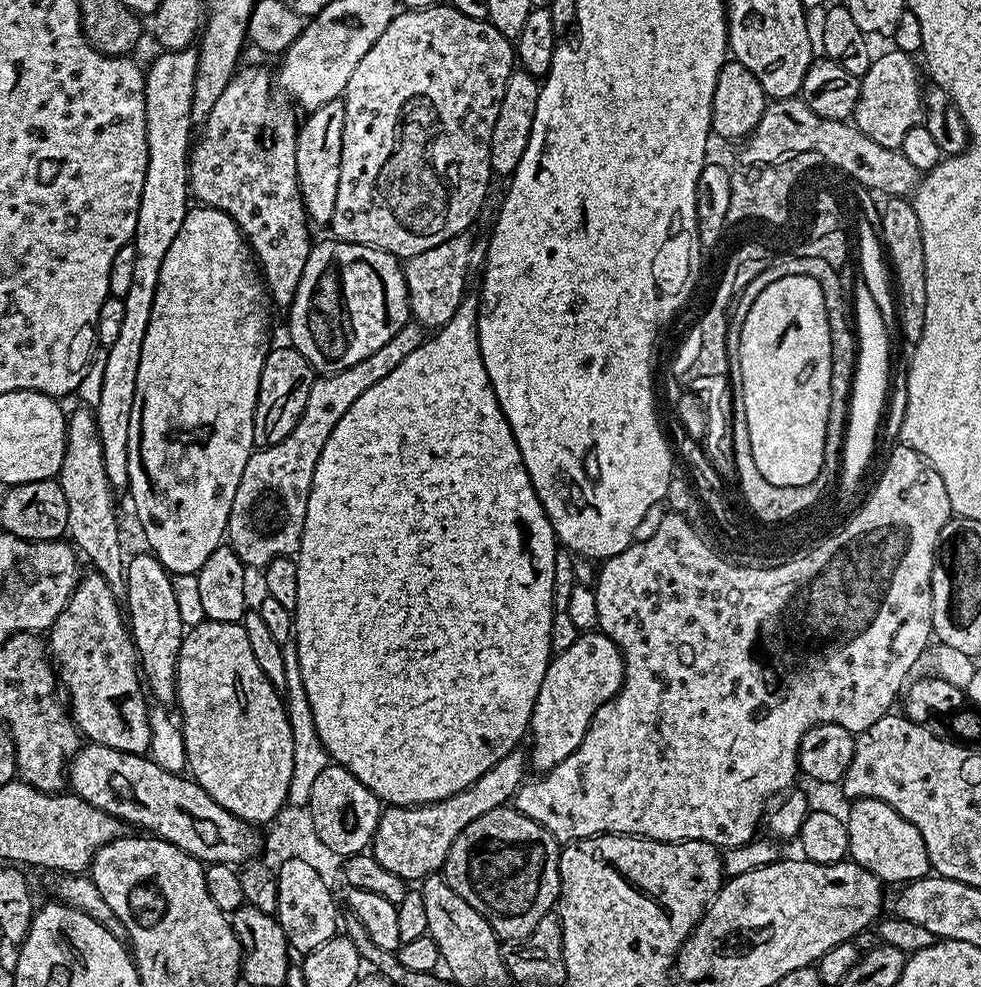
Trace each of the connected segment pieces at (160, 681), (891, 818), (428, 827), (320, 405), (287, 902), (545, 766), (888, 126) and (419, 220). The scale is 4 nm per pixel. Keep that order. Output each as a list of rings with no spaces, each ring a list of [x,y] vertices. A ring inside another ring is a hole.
[[[143,551],[133,560],[131,557],[126,564],[126,621],[136,644],[139,670],[151,697],[157,705],[172,706],[176,704],[176,667],[186,623],[184,624],[184,616],[180,613],[176,588],[172,585],[173,577],[151,551]]]
[[[854,800],[851,801],[852,809],[846,812],[848,826],[848,856],[851,863],[861,864],[870,874],[874,874],[885,885],[896,884],[903,886],[912,880],[921,880],[923,876],[932,872],[932,863],[926,854],[926,842],[922,842],[922,834],[902,814],[898,814],[890,805],[881,800]]]
[[[517,750],[506,754],[506,758],[494,762],[492,769],[466,786],[466,790],[445,800],[415,804],[413,808],[397,804],[385,807],[374,830],[370,854],[385,870],[398,874],[398,878],[405,882],[422,882],[428,876],[437,875],[450,854],[450,846],[454,846],[454,838],[458,838],[458,834],[462,834],[474,818],[482,818],[482,814],[490,814],[490,810],[505,807],[515,797],[521,784],[525,783],[526,756],[522,753]]]
[[[409,322],[394,334],[394,338],[390,338],[390,342],[386,342],[386,346],[374,350],[370,358],[362,358],[362,362],[354,362],[354,366],[341,372],[317,375],[310,386],[310,398],[306,398],[306,410],[302,410],[302,418],[298,418],[298,426],[294,426],[282,442],[253,451],[246,462],[246,470],[242,470],[242,482],[238,482],[238,490],[234,493],[234,506],[226,533],[227,543],[231,544],[234,554],[238,554],[245,566],[262,570],[274,562],[274,558],[295,557],[302,542],[314,466],[318,466],[318,458],[322,454],[322,446],[326,446],[326,438],[330,438],[330,430],[338,426],[342,414],[346,414],[346,410],[350,410],[350,406],[354,406],[354,402],[358,402],[374,382],[382,382],[382,378],[386,378],[386,374],[390,374],[390,370],[399,366],[409,354],[414,354],[425,339],[425,329]]]
[[[287,857],[279,861],[279,870],[275,873],[277,884],[276,921],[288,939],[289,949],[293,953],[307,954],[313,952],[322,942],[337,935],[338,916],[336,920],[336,900],[334,890],[322,882],[321,875],[299,858]]]
[[[599,630],[585,631],[583,634],[577,635],[574,646],[569,646],[567,650],[555,653],[552,659],[548,661],[546,678],[542,678],[540,693],[534,702],[534,710],[532,711],[530,725],[530,740],[532,736],[531,767],[533,764],[537,768],[535,771],[543,774],[550,771],[554,766],[558,766],[558,762],[570,758],[570,754],[574,754],[574,750],[578,750],[594,714],[607,700],[616,697],[623,684],[624,656],[618,645]]]
[[[889,50],[889,52],[882,53],[881,56],[879,53],[873,59],[870,70],[866,70],[866,74],[860,77],[860,97],[858,98],[854,123],[858,130],[862,130],[862,134],[866,134],[866,138],[874,138],[874,142],[878,142],[878,146],[900,148],[902,138],[906,138],[906,133],[922,123],[924,93],[922,83],[920,84],[920,72],[912,60],[915,59],[907,52]]]
[[[441,2],[433,8],[413,8],[397,12],[394,22],[386,26],[382,38],[378,38],[378,42],[370,46],[370,50],[362,57],[362,62],[358,62],[354,74],[350,74],[350,82],[342,97],[346,126],[342,130],[342,174],[338,178],[338,198],[334,198],[331,235],[351,244],[368,244],[372,248],[381,248],[383,252],[397,258],[407,258],[422,254],[422,250],[430,250],[430,246],[438,246],[460,232],[468,232],[488,196],[488,179],[493,179],[494,176],[490,166],[490,134],[494,134],[498,106],[502,106],[502,94],[506,94],[506,82],[512,71],[513,41],[503,36],[488,19],[466,18],[466,14],[462,14],[448,2]]]

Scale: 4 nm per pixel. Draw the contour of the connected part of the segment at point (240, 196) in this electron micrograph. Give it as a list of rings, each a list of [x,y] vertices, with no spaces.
[[[241,67],[237,71],[230,86],[222,90],[214,110],[210,110],[210,118],[199,125],[198,135],[188,154],[188,186],[193,201],[205,208],[222,210],[234,218],[256,257],[271,303],[287,306],[294,302],[294,294],[298,290],[298,282],[302,280],[302,270],[306,270],[306,258],[310,258],[314,239],[308,233],[310,221],[300,197],[296,173],[298,116],[296,120],[297,113],[291,107],[283,103],[275,104],[272,92],[274,96],[274,80],[266,69]]]

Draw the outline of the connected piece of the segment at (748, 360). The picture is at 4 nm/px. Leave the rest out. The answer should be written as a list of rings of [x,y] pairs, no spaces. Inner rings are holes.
[[[809,276],[769,280],[755,295],[750,314],[744,316],[740,346],[740,386],[754,463],[759,474],[774,486],[804,486],[814,482],[823,470],[823,447],[830,414],[832,343],[826,298],[822,298],[820,282]]]

